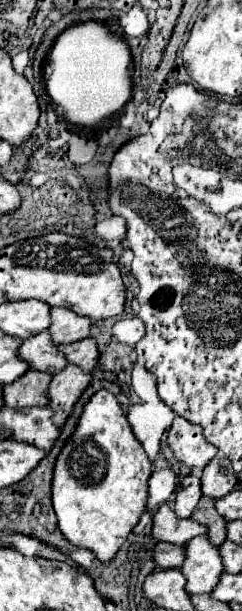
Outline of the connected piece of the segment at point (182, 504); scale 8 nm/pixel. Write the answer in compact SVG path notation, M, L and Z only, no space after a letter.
M188 475L188 477L184 477L180 481L176 497L174 497L174 501L170 505L172 505L172 509L174 509L174 513L178 517L186 519L186 517L192 515L192 511L194 511L196 503L200 501L200 497L202 497L202 493L200 493L200 479L196 475Z

